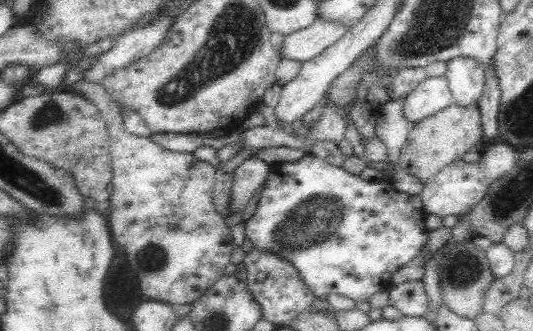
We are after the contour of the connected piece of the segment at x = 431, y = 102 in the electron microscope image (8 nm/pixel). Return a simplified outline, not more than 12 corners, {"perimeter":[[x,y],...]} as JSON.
{"perimeter":[[445,75],[427,77],[405,100],[418,123],[452,104]]}

